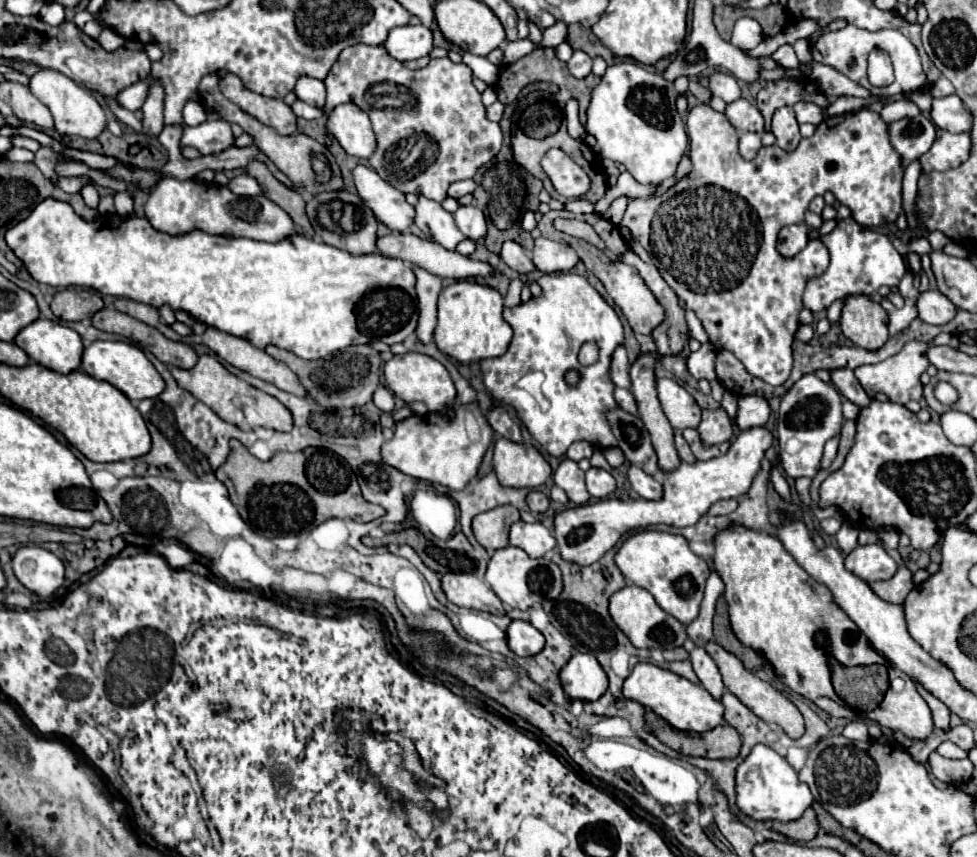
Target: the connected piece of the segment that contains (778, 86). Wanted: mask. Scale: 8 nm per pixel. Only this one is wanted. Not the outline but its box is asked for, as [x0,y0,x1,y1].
[757,79,829,129]

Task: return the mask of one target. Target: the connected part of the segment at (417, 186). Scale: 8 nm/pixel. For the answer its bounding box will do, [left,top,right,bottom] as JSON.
[325,45,503,203]

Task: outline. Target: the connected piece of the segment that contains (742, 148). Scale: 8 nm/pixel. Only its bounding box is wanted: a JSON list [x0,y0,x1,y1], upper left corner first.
[739,133,761,161]

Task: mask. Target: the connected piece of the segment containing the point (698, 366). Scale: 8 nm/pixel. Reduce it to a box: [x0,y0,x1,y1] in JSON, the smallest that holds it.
[687,343,717,381]

